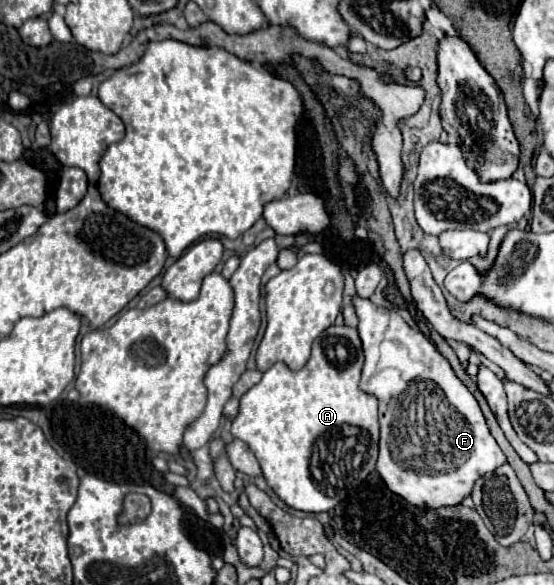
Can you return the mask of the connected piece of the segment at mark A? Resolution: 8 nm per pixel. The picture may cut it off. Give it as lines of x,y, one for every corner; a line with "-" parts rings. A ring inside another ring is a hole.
331,325
315,339
311,357
303,369
291,371
285,363
275,363
263,373
263,379
241,397
239,415
231,425
231,433
249,445
271,489
293,509
307,513
331,511
353,489
357,489
357,485
361,485
371,471
375,471
379,443
379,401
359,389
361,367
363,349
357,329
347,325

